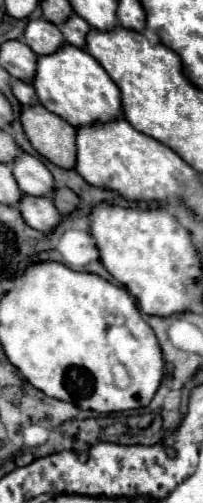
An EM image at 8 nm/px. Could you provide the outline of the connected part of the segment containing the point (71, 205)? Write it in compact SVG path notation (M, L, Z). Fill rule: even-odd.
M57 187L57 189L53 191L53 203L55 203L55 207L59 209L61 215L69 215L69 213L77 207L79 199L77 199L77 195L75 195L71 189L67 189L67 187Z

